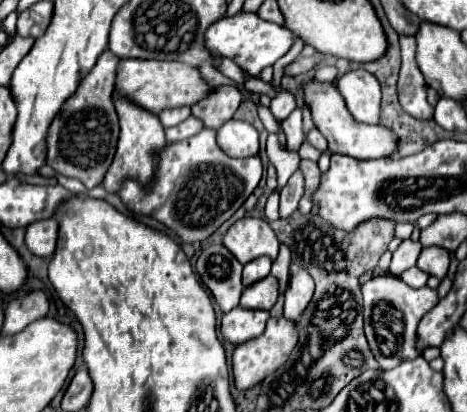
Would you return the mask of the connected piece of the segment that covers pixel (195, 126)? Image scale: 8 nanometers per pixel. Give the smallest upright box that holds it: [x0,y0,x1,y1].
[165,117,203,143]

